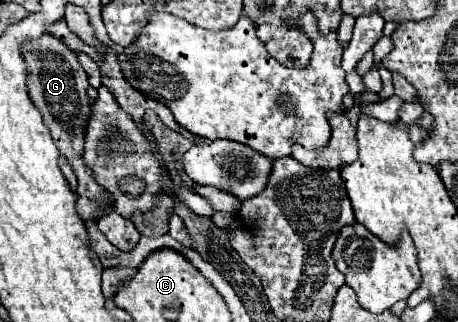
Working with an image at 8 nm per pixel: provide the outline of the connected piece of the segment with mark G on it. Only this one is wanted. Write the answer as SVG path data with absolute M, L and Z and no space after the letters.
M43 34L35 42L27 42L27 66L31 70L29 90L31 100L35 102L37 110L43 114L45 126L51 130L53 142L59 148L61 156L71 164L77 176L77 196L87 196L90 200L105 200L107 193L101 188L93 176L93 170L83 160L83 146L85 146L85 132L91 114L91 100L87 96L87 74L77 62L77 54L71 52L61 40L53 38L51 34Z

